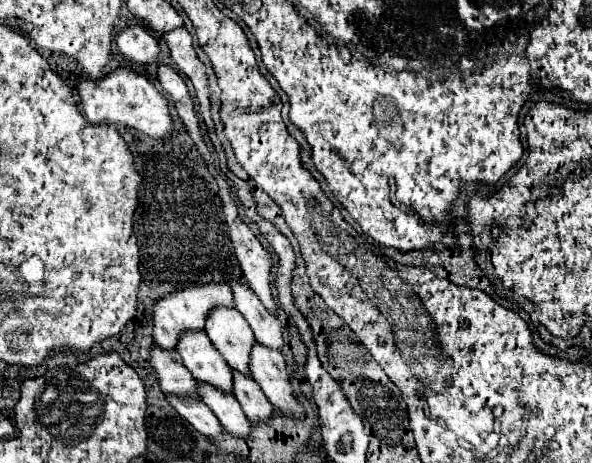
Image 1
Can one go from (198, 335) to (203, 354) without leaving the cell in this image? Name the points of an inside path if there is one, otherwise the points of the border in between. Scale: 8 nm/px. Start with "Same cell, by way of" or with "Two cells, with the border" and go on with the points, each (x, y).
Same cell, by way of (200, 345)

